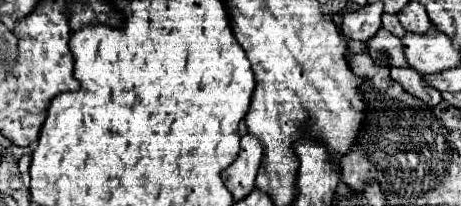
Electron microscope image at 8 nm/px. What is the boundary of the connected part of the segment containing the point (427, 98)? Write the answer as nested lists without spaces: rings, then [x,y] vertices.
[[[390,68],[390,72],[392,72],[392,80],[396,80],[412,96],[418,96],[422,102],[436,106],[442,100],[440,92],[430,88],[416,70],[412,70],[412,68]]]

